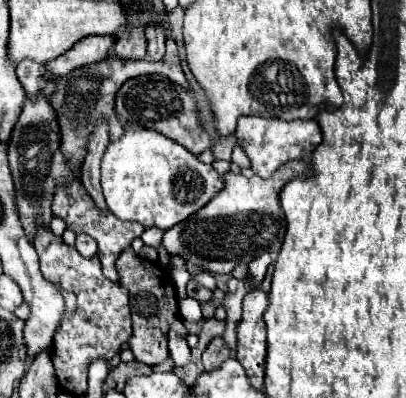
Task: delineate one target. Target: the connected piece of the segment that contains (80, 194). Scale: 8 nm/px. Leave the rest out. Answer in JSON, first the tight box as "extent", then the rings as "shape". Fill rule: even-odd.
{"extent":[52,180,144,282],"shape":[[[74,180],[72,186],[60,188],[56,192],[54,202],[52,202],[52,212],[54,212],[54,216],[58,216],[58,218],[62,218],[66,222],[68,230],[72,230],[76,234],[88,234],[88,236],[92,236],[98,242],[98,258],[102,262],[102,272],[104,272],[106,278],[110,278],[112,282],[116,282],[118,274],[116,274],[116,266],[114,264],[116,264],[120,252],[126,250],[126,248],[130,248],[132,240],[138,238],[138,236],[142,236],[144,228],[138,222],[124,222],[124,220],[116,218],[110,212],[100,212],[94,206],[90,194],[84,190],[84,186],[78,180]]]}

